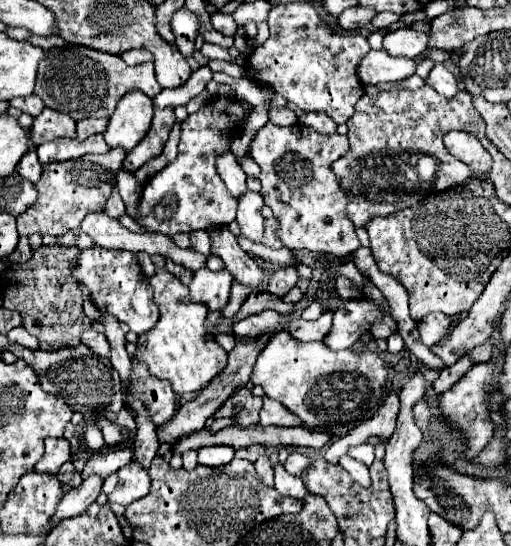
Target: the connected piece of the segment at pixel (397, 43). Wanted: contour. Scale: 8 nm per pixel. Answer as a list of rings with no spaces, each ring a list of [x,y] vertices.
[[[400,27],[388,35],[384,35],[384,51],[390,55],[404,55],[404,57],[418,57],[430,41],[430,33],[422,33],[416,27]]]

